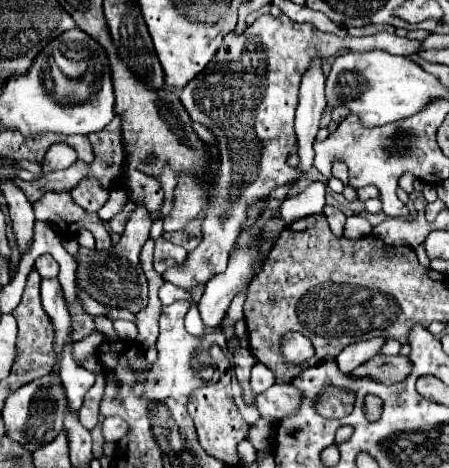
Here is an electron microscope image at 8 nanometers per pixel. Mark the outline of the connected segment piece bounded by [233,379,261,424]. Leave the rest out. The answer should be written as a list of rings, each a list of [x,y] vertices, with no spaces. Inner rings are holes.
[[[236,379],[236,382],[234,382],[234,395],[233,395],[234,403],[236,403],[236,406],[238,407],[238,411],[240,415],[242,415],[242,418],[248,423],[248,424],[254,424],[259,420],[260,413],[254,412],[256,411],[256,408],[253,406],[246,406],[246,404],[243,401],[242,398],[242,389]]]

